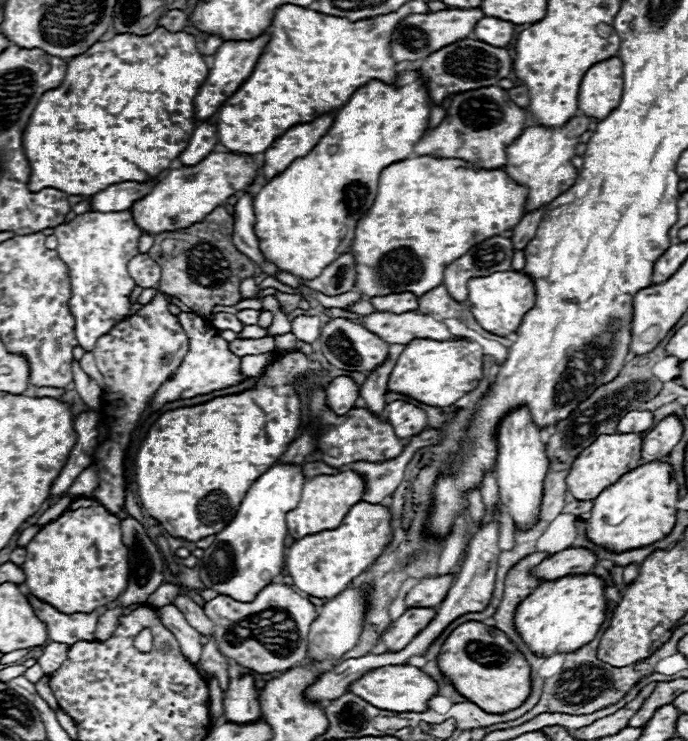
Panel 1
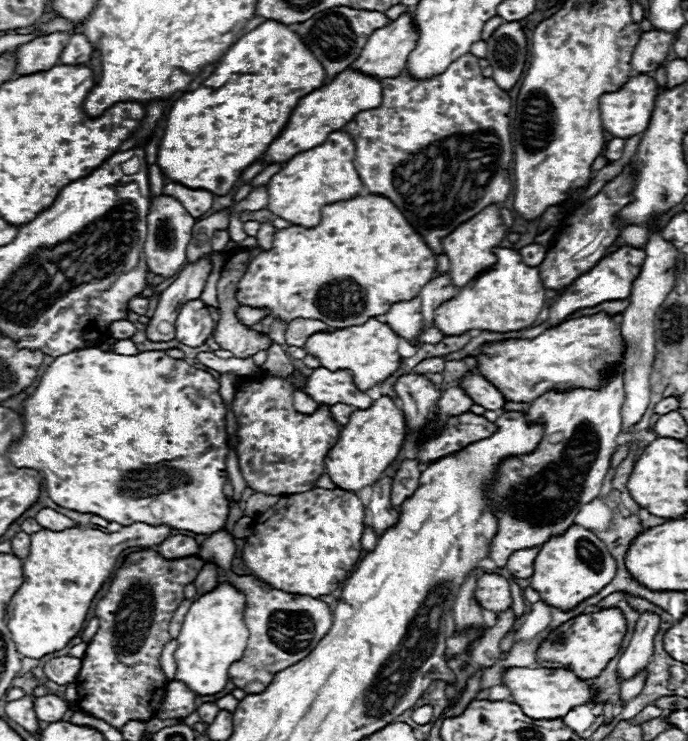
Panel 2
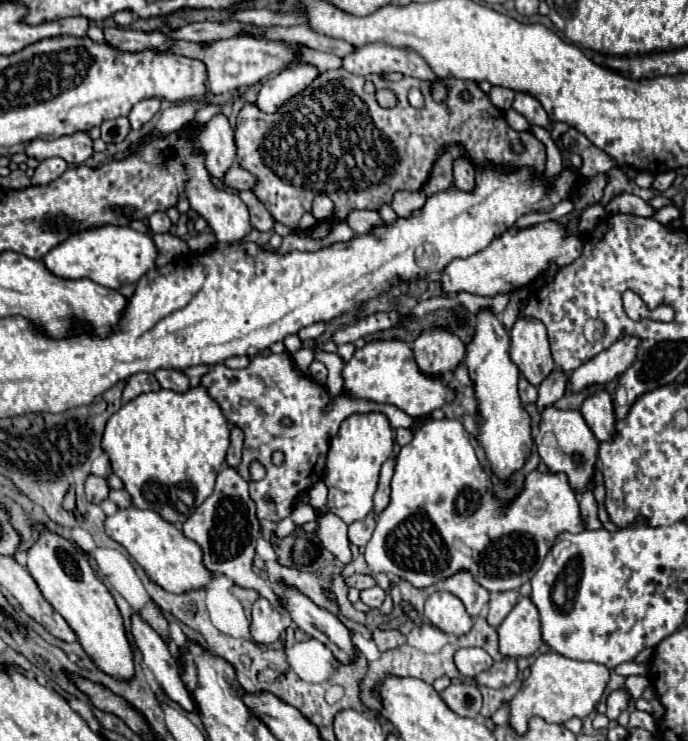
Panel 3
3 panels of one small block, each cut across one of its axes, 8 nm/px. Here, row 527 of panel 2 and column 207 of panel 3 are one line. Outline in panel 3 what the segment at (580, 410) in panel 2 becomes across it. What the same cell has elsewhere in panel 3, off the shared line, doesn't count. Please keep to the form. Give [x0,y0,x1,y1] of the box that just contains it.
[182,464,266,592]

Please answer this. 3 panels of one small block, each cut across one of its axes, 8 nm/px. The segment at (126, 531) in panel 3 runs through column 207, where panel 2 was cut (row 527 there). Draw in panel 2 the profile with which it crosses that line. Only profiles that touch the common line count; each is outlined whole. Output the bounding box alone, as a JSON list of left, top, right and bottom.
[530,524,616,608]

